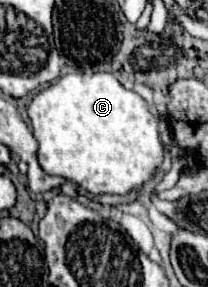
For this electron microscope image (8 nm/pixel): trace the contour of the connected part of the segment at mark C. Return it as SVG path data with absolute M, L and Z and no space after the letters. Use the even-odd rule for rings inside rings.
M72 73L60 77L48 89L40 91L28 105L32 131L38 141L38 161L48 175L64 177L80 189L102 195L126 195L134 187L148 183L164 159L164 149L158 133L158 119L148 111L148 103L134 91L124 89L112 73Z

